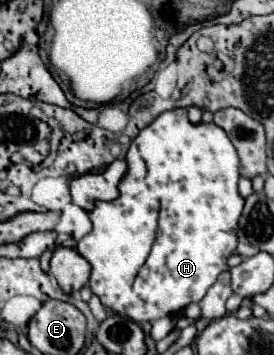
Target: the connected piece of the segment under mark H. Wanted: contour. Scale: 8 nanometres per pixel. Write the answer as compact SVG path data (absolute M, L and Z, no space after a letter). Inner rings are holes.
M173 109L161 113L133 139L127 163L129 171L118 186L119 197L115 201L97 201L93 211L88 213L93 221L93 231L77 243L77 253L89 261L89 287L105 307L123 313L137 323L153 323L159 317L177 315L193 301L199 303L217 275L227 269L227 259L237 247L237 221L245 203L237 191L239 157L221 127L215 123L191 125L185 109Z

